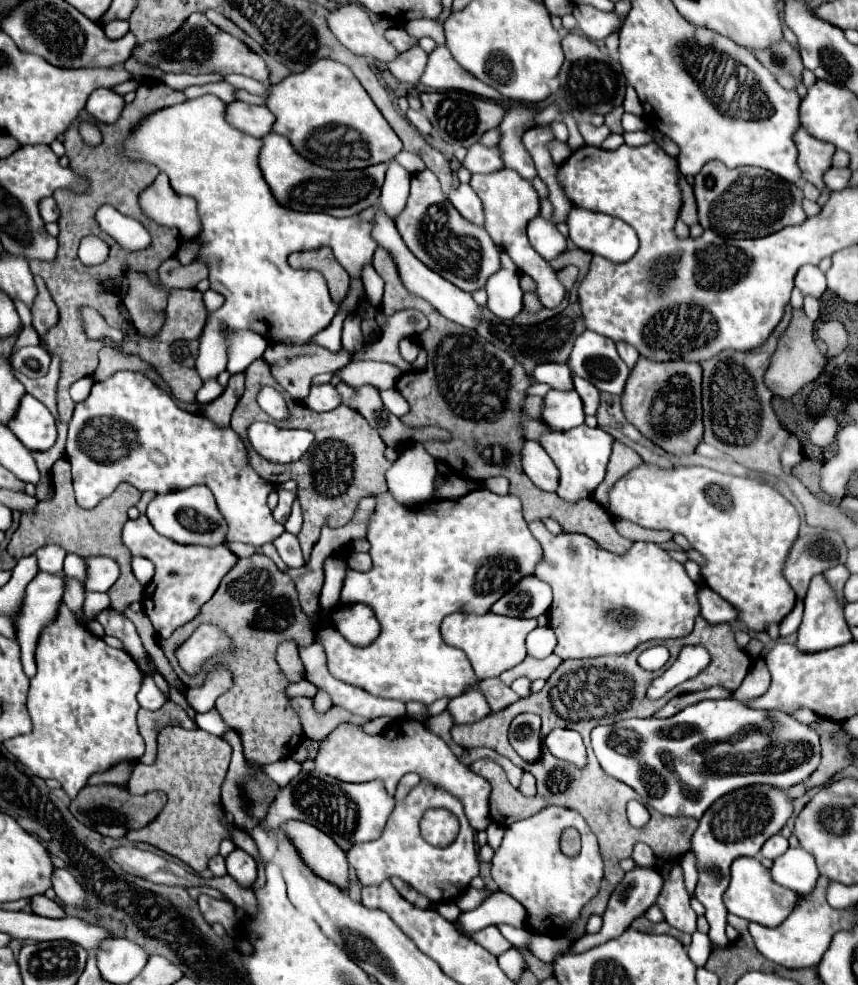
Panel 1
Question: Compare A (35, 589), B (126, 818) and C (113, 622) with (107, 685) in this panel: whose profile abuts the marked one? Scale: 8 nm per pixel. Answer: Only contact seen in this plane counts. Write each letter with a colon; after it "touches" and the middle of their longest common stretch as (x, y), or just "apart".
A: touches (39, 638)
B: touches (79, 792)
C: touches (130, 653)

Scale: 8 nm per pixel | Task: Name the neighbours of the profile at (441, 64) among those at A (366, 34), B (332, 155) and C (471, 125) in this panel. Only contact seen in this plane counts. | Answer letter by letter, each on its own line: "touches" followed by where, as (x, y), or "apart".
A: apart
B: apart
C: touches (483, 97)

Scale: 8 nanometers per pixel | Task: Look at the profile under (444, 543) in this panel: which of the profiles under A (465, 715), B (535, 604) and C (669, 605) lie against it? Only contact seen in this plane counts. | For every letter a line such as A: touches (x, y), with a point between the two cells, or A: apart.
A: touches (463, 692)
B: touches (510, 588)
C: touches (540, 546)

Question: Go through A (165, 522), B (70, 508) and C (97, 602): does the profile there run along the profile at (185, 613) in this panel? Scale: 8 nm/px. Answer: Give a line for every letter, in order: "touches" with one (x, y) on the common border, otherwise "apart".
A: touches (175, 540)
B: touches (122, 539)
C: apart

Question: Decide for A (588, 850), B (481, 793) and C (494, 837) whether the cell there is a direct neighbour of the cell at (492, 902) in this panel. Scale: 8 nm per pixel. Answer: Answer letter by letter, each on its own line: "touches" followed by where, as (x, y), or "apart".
A: touches (518, 902)
B: apart
C: apart

